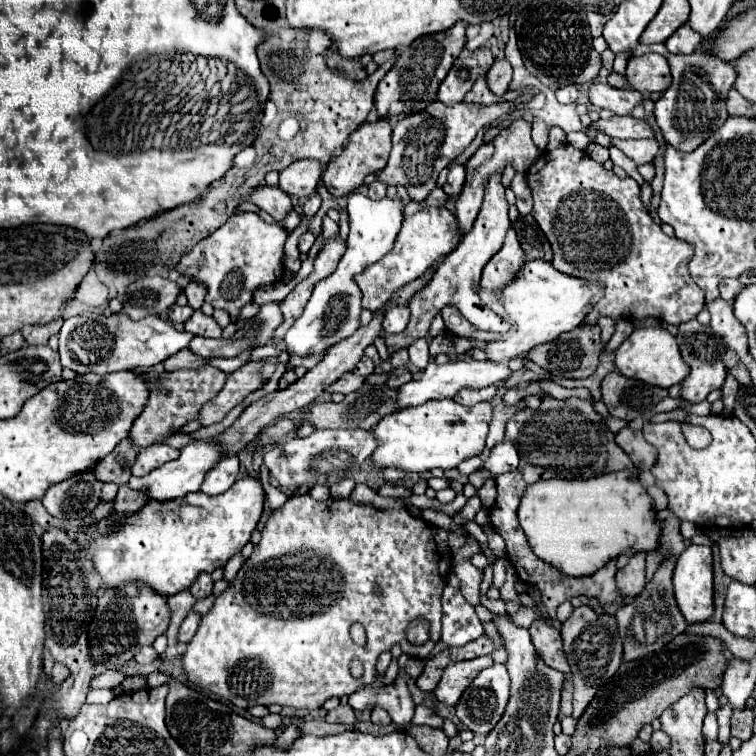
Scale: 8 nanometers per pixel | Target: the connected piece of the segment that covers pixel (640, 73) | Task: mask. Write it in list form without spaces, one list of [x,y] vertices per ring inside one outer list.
[[[654,52],[642,54],[642,56],[632,56],[628,60],[626,78],[632,84],[632,88],[642,94],[664,92],[672,82],[668,60]]]

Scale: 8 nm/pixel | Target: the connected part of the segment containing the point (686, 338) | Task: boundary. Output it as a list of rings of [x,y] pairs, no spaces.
[[[690,320],[686,324],[680,324],[678,326],[678,344],[680,344],[680,352],[686,360],[686,364],[690,366],[690,374],[686,376],[686,380],[682,382],[682,396],[696,404],[696,402],[702,402],[706,400],[706,396],[720,388],[724,384],[724,378],[726,378],[726,368],[724,368],[724,362],[722,362],[722,356],[726,352],[726,344],[720,336],[714,336],[714,332],[708,328],[708,326],[702,326],[698,324],[696,320]]]

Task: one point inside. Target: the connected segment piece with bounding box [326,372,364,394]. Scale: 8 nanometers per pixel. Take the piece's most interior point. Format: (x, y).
(350, 382)

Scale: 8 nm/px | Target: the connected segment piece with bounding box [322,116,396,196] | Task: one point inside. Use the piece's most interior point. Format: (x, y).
(367, 149)

